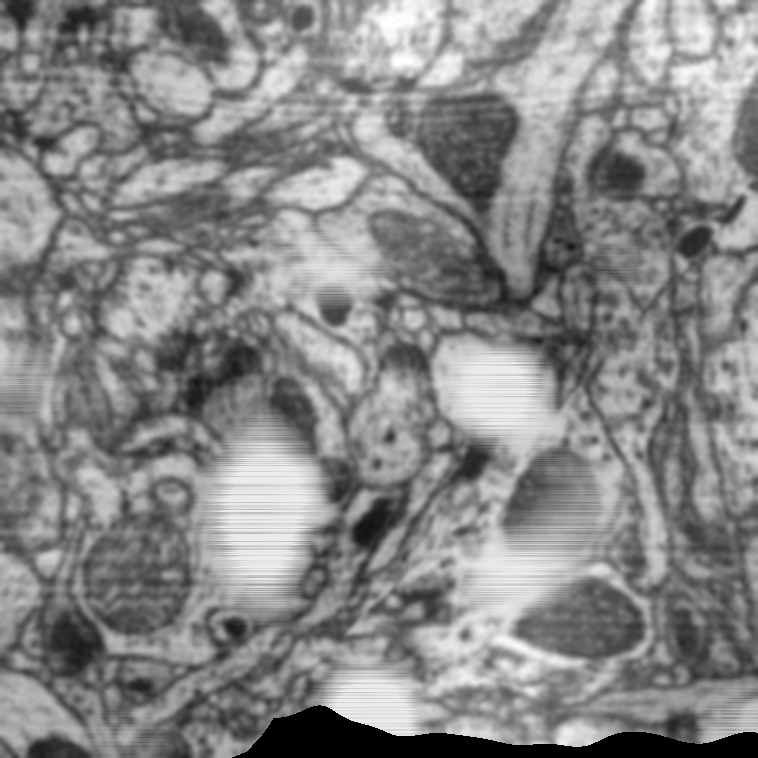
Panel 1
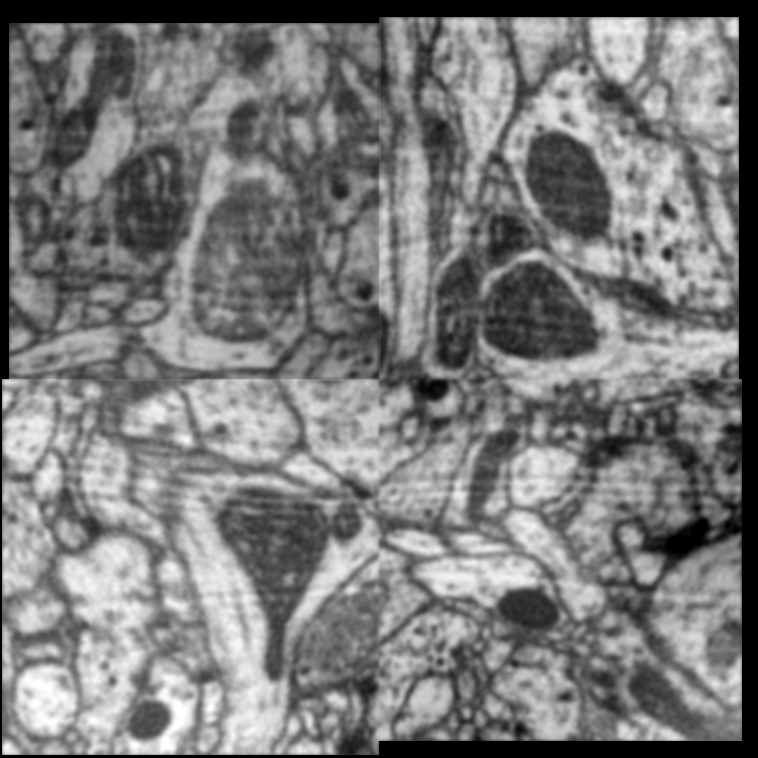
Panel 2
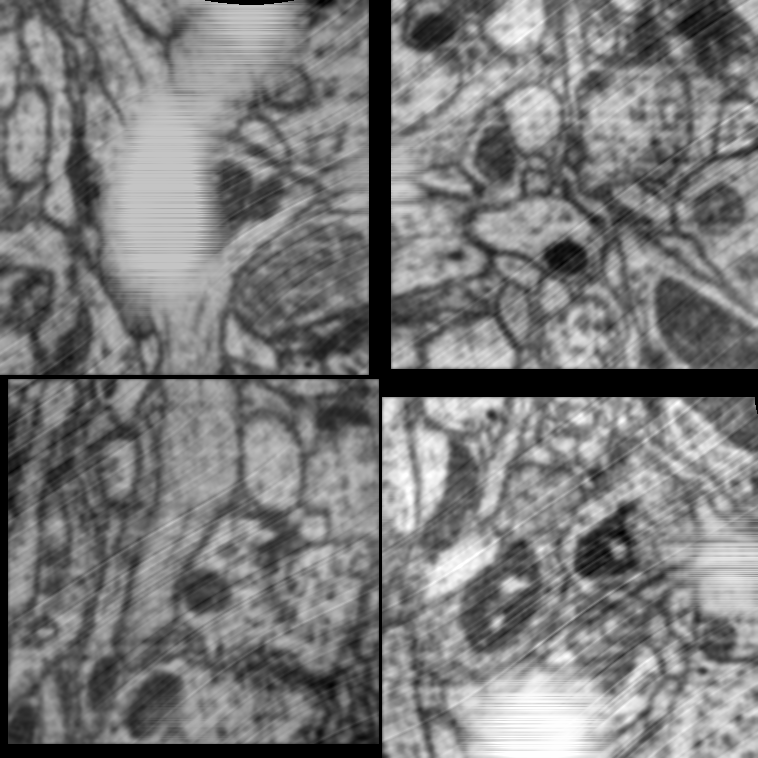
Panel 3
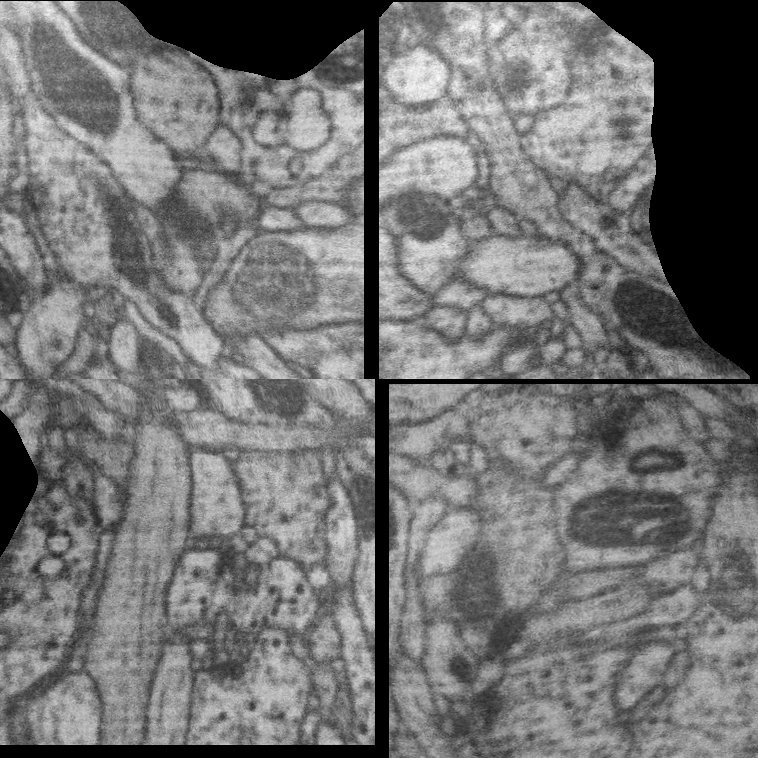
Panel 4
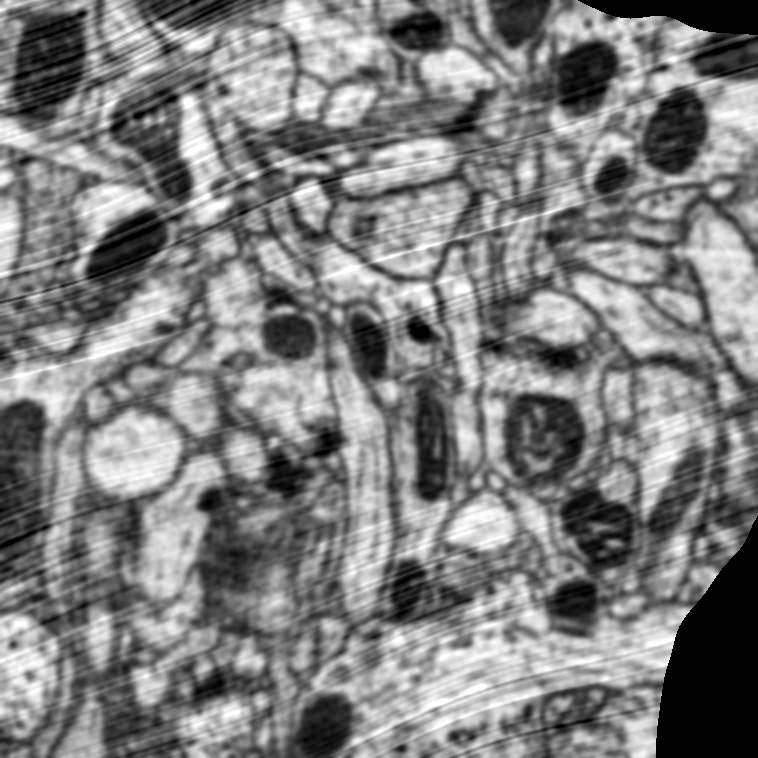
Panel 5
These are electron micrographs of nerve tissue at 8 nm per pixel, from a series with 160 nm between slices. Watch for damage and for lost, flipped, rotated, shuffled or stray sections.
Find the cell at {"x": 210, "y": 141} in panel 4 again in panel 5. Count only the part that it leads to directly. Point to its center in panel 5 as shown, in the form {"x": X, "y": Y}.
{"x": 309, "y": 91}

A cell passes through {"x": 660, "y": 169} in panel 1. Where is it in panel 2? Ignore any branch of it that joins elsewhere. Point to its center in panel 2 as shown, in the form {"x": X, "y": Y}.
{"x": 27, "y": 617}

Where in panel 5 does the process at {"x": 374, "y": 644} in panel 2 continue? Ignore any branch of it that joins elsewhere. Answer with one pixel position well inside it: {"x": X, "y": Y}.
{"x": 431, "y": 214}

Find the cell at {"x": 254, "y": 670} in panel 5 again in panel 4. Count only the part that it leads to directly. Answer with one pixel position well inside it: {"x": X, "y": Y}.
{"x": 323, "y": 640}

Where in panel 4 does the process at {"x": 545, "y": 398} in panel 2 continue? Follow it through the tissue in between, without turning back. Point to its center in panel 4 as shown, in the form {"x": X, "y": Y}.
{"x": 414, "y": 76}

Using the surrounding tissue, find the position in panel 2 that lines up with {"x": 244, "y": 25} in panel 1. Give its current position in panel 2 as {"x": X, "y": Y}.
{"x": 489, "y": 401}

